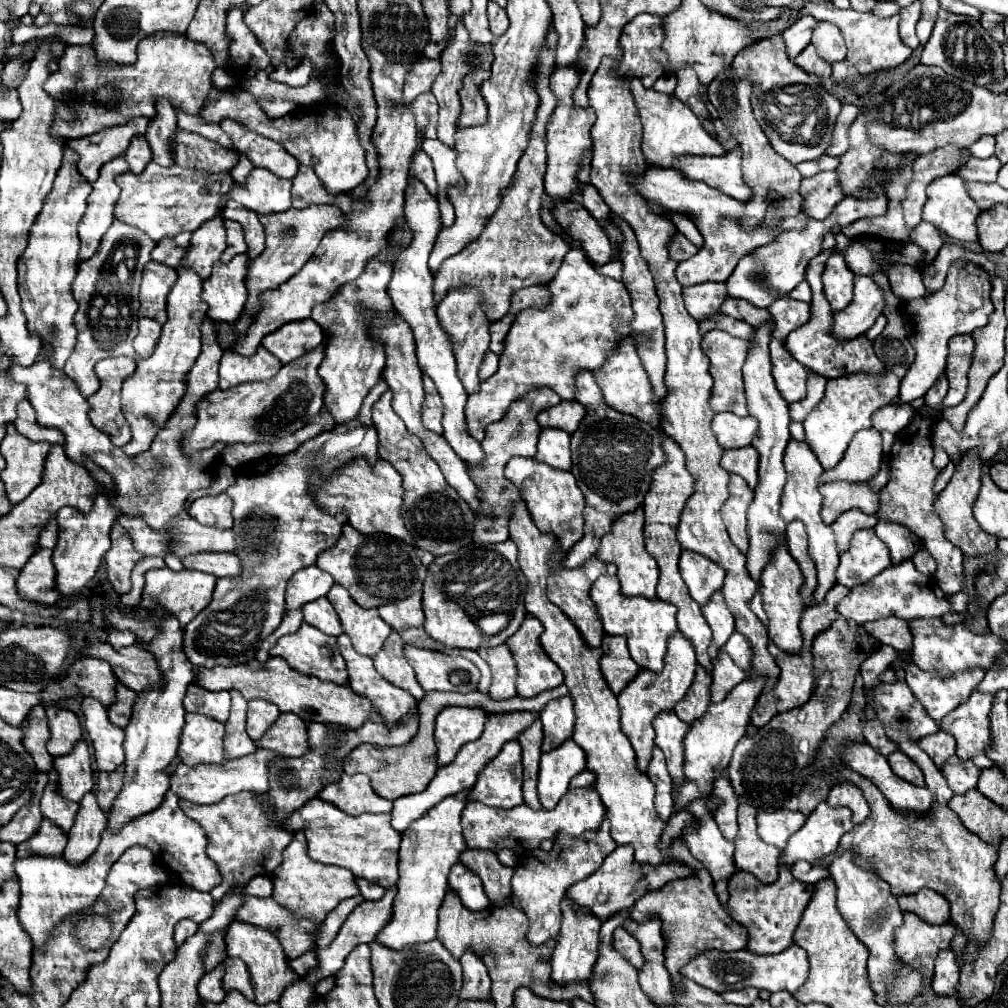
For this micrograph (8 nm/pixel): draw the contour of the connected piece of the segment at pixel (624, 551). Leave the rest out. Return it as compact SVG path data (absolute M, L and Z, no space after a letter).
M637 506L635 510L621 514L615 518L611 532L601 538L601 546L597 550L597 558L603 562L617 564L617 578L621 582L621 592L625 596L645 596L655 598L655 586L659 580L659 568L657 562L647 554L645 540L643 540L643 506Z

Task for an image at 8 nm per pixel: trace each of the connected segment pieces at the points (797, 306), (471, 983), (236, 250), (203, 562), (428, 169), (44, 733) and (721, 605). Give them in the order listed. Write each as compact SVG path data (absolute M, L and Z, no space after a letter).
M781 296L779 300L775 300L771 306L771 316L775 320L775 330L773 330L773 338L779 338L779 342L785 342L787 334L803 324L809 322L809 310L811 306L799 300L793 300L789 296Z
M467 950L459 960L463 966L463 988L461 988L459 998L463 1000L487 998L491 990L491 978L481 958L473 950Z
M225 220L225 228L227 228L227 250L223 252L221 262L229 262L233 256L247 252L247 246L243 240L243 230L241 230L239 222Z
M193 554L191 558L183 558L183 566L217 578L237 576L241 572L241 562L235 554Z
M417 152L413 156L413 160L411 160L411 174L415 178L419 178L433 196L437 194L437 182L435 182L435 174L433 174L433 164L431 164L431 158L425 152Z
M41 704L31 708L31 714L27 714L21 730L23 730L23 746L33 756L35 766L43 772L49 772L53 766L53 758L45 750L45 744L49 740L49 726L45 718L45 708Z
M715 592L713 598L711 598L711 602L707 606L703 606L703 616L705 616L709 628L713 630L713 642L711 642L709 654L711 654L711 658L715 658L715 654L719 654L719 650L723 648L723 644L733 634L733 630L735 630L735 618L727 610L727 604L725 604L721 592Z

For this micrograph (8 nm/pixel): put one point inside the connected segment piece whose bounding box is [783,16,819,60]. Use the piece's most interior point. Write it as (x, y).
(798, 36)

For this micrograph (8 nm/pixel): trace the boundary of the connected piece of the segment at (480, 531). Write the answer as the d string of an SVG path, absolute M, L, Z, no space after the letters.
M537 388L523 396L519 402L511 404L511 410L495 422L489 424L485 430L485 440L481 442L481 450L485 454L483 466L479 470L471 470L471 478L475 478L475 486L479 486L479 502L483 502L483 518L475 520L475 530L473 530L473 542L477 546L487 546L491 542L503 542L509 538L509 518L515 510L515 502L521 500L521 494L517 486L505 478L503 470L505 464L513 456L523 456L523 458L533 458L537 450L537 440L539 440L539 430L541 426L537 424L537 414L539 410L547 410L561 402L561 398L549 390L549 388Z

